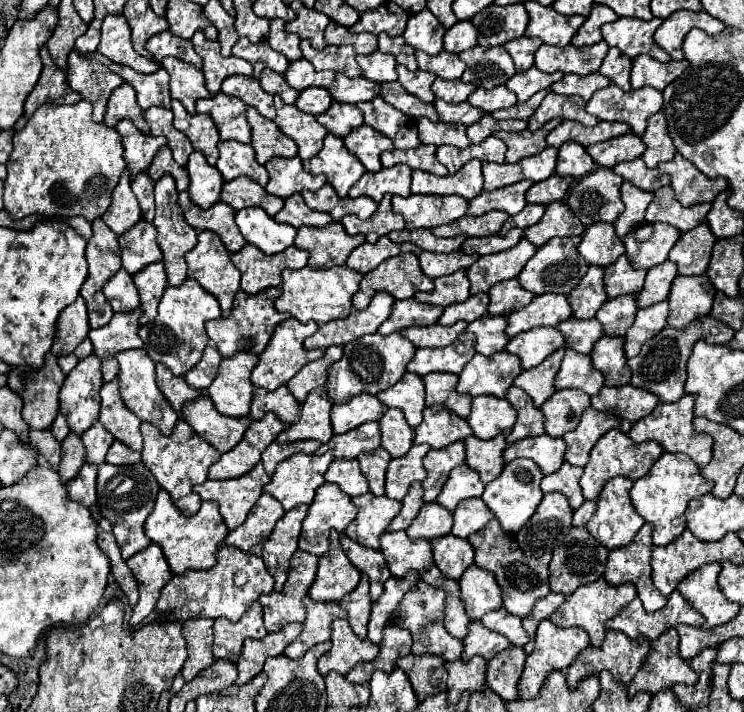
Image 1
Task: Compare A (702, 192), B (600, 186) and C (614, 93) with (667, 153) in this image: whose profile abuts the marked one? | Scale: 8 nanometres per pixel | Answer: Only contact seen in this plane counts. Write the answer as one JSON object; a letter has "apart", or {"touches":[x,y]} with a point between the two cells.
{"A":{"touches":[666,161]},"B":"apart","C":{"touches":[648,118]}}

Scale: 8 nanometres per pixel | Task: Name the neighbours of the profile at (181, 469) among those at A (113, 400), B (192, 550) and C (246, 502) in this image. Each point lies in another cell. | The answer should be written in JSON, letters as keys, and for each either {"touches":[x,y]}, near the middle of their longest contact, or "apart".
{"A":{"touches":[141,436]},"B":{"touches":[177,507]},"C":{"touches":[197,493]}}

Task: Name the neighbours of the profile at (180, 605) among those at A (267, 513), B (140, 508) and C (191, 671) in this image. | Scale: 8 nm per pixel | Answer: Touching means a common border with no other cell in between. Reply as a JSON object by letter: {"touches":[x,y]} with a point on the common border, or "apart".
{"A":{"touches":[241,549]},"B":"apart","C":{"touches":[199,617]}}

